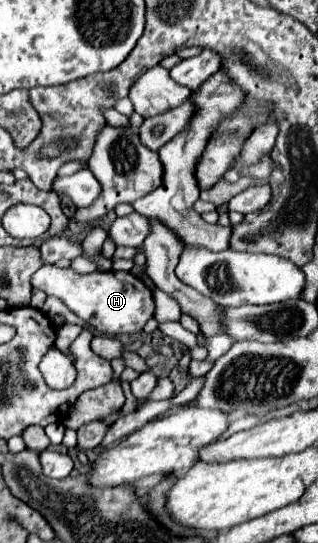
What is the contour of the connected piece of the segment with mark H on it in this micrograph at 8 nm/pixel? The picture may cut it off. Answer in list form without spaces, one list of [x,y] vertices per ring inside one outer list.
[[[44,265],[32,275],[32,287],[42,289],[46,295],[54,295],[64,301],[70,311],[88,321],[92,329],[102,335],[140,333],[146,321],[152,319],[156,311],[152,291],[136,275],[126,271],[80,275],[70,267],[58,269],[54,265]]]

